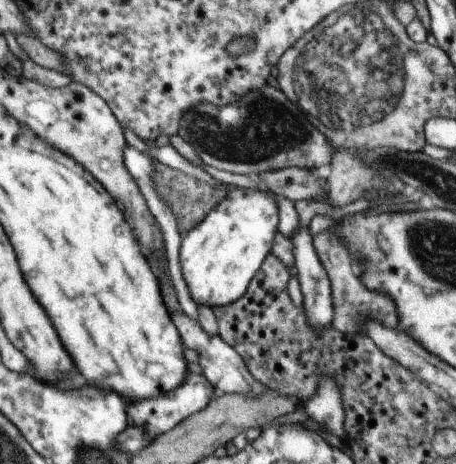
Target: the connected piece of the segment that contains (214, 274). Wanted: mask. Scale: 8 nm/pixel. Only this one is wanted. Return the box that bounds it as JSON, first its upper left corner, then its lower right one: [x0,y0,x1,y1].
[180,187,278,306]

